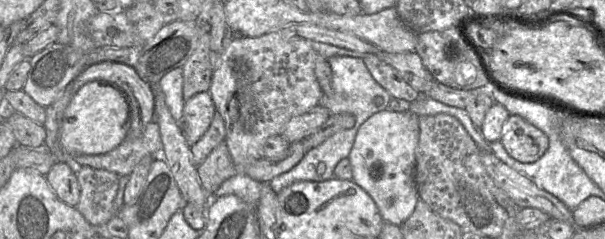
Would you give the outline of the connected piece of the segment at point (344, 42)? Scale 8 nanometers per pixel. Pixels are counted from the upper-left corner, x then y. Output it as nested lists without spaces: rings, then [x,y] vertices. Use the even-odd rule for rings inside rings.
[[[311,24],[286,26],[256,38],[230,34],[213,70],[209,93],[216,113],[225,123],[223,142],[228,147],[233,166],[263,159],[261,151],[267,139],[281,134],[292,118],[319,104],[322,92],[315,65],[320,57],[362,59],[365,55],[377,56],[379,50],[355,36]]]

